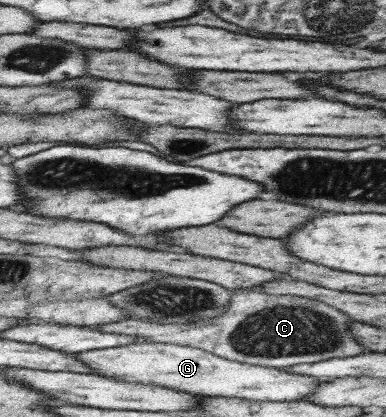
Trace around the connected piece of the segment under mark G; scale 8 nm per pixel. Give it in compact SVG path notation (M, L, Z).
M135 342L124 346L108 347L79 352L76 357L87 364L89 368L95 370L95 375L109 377L110 379L120 379L127 383L144 383L145 385L162 385L162 387L172 387L187 393L206 395L206 397L229 397L237 399L250 399L251 401L293 401L303 400L312 394L323 382L318 377L310 375L299 375L298 373L287 372L287 369L275 367L261 367L243 364L241 361L231 361L219 357L214 353L189 347L188 345L175 345L174 343L153 343Z

